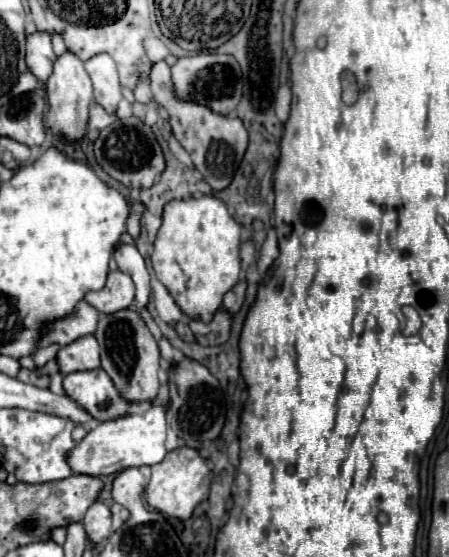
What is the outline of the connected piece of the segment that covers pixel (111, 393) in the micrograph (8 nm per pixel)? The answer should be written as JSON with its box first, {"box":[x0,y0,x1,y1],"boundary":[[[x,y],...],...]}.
{"box":[64,369,128,421],"boundary":[[[104,369],[70,373],[64,377],[64,391],[68,397],[78,401],[96,421],[110,421],[128,413],[128,403],[120,401],[120,393]]]}

